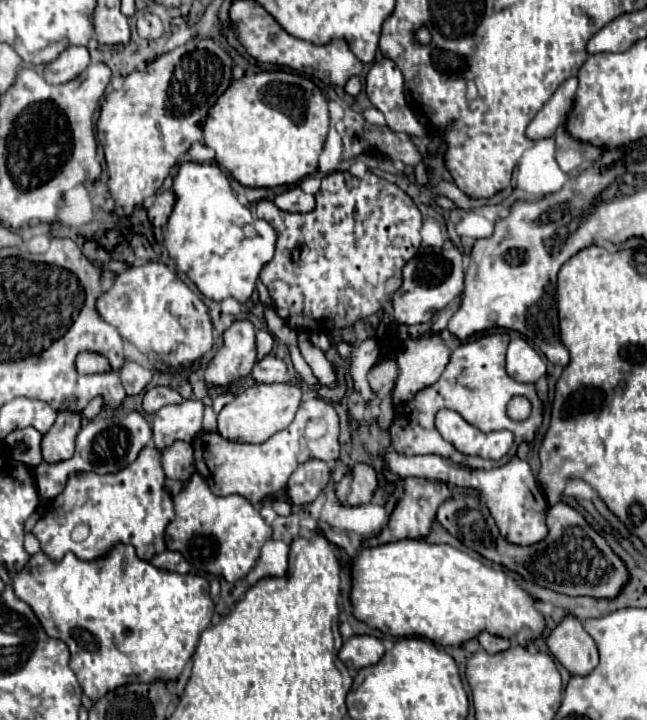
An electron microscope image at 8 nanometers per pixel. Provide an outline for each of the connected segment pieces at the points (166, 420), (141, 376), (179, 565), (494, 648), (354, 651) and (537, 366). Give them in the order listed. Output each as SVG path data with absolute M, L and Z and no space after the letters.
M210 395L202 400L184 400L180 404L168 404L154 414L152 432L156 448L170 446L176 440L192 442L202 432L202 410L213 403Z
M124 360L122 368L120 368L120 380L122 380L122 386L126 390L128 396L134 396L138 394L142 388L148 386L150 378L152 378L152 372L144 366L140 366L138 362L134 360Z
M162 552L162 554L156 554L152 560L150 560L154 566L162 568L162 570L170 570L170 572L178 572L178 574L186 574L190 572L190 564L184 560L184 556L180 552Z
M480 632L478 642L480 642L480 646L482 646L486 652L490 652L490 654L502 652L502 650L506 650L506 648L512 646L512 640L508 640L508 638L500 638L500 636L494 636L494 634L490 634L490 632Z
M352 636L342 644L338 658L344 662L344 666L350 670L350 674L356 674L356 670L378 662L378 658L382 658L382 654L384 654L384 646L378 638Z
M516 336L508 344L506 372L518 382L536 382L546 374L546 364L524 338Z

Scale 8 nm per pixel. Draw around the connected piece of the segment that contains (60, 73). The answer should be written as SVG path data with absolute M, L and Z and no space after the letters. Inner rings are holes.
M68 46L56 60L46 64L42 76L50 84L62 84L68 82L70 78L76 78L88 64L90 64L88 48Z

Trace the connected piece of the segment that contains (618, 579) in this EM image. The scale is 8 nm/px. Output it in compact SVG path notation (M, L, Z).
M454 496L438 508L438 522L456 536L462 544L476 550L490 562L496 562L524 580L534 582L542 588L550 588L568 596L594 596L594 598L614 598L620 588L628 582L628 572L622 560L606 546L602 538L586 524L584 516L566 504L550 506L546 516L548 536L542 542L530 546L518 546L508 542L496 528L494 522L484 522L484 508L478 498Z

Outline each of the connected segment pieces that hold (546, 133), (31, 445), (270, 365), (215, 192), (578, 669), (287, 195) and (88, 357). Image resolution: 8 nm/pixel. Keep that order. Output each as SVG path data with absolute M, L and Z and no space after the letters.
M568 78L556 92L554 96L546 102L546 106L536 114L536 118L528 124L526 128L526 136L534 142L544 140L544 138L552 138L554 130L566 120L572 102L574 102L574 94L576 94L576 86L578 80L576 78Z
M32 426L22 428L22 430L14 430L6 436L6 444L10 446L14 460L24 462L32 468L42 462L40 440L42 440L42 434Z
M264 356L262 360L258 360L254 366L252 366L252 372L250 376L256 380L256 382L262 382L262 384L272 384L272 382L286 382L290 380L288 376L288 370L286 370L286 364L274 356Z
M184 162L174 176L172 192L176 204L164 236L170 258L204 296L216 302L228 296L246 302L256 288L262 266L274 256L274 228L236 200L228 178L216 164Z
M568 614L550 632L548 648L554 658L570 672L586 676L598 666L598 650L592 636L582 628L582 622Z
M300 186L284 190L274 198L274 204L286 212L312 212L316 208L316 200L312 194L302 192Z
M80 352L76 356L76 372L78 374L102 374L102 372L110 372L110 362L106 360L106 356L98 354L98 352Z

